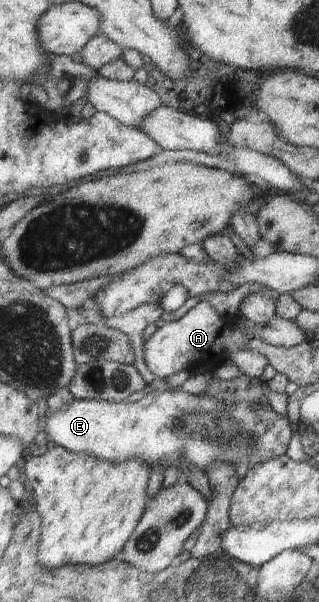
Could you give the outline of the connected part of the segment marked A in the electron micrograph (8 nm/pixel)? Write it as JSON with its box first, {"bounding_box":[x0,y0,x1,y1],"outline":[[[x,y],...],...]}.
{"bounding_box":[145,301,270,379],"outline":[[[208,301],[194,305],[181,319],[158,327],[145,342],[146,366],[158,378],[167,379],[174,373],[188,371],[190,368],[195,371],[198,365],[204,365],[211,373],[226,359],[230,359],[244,375],[260,378],[270,364],[269,358],[248,348],[254,336],[250,336],[250,332],[246,334],[229,318],[227,315],[218,315]]]}

